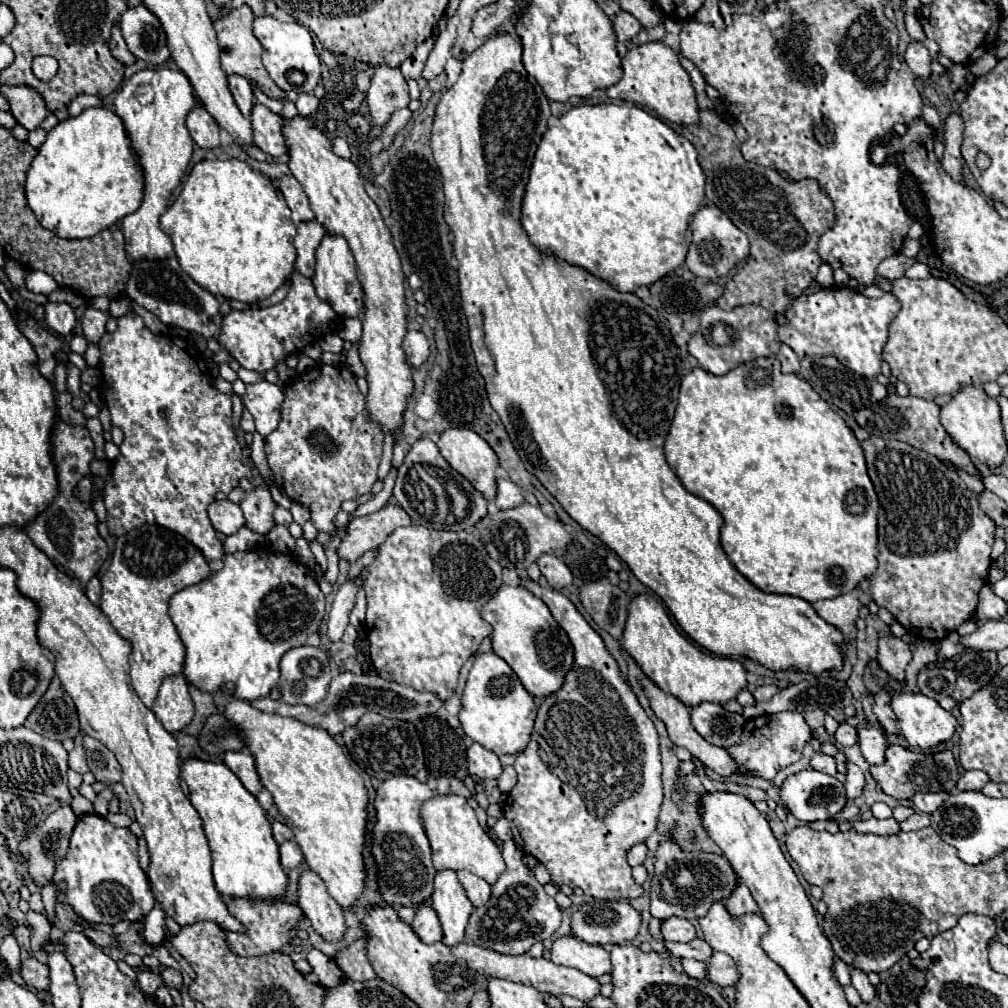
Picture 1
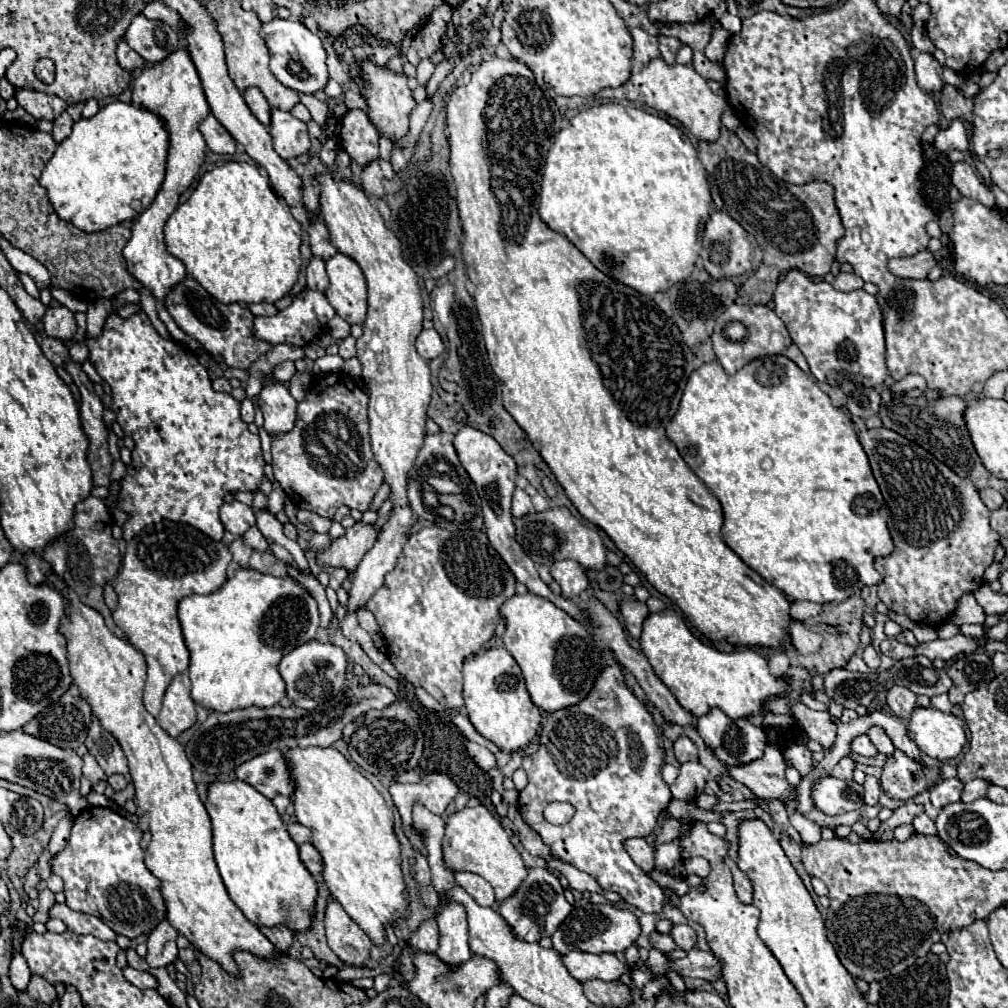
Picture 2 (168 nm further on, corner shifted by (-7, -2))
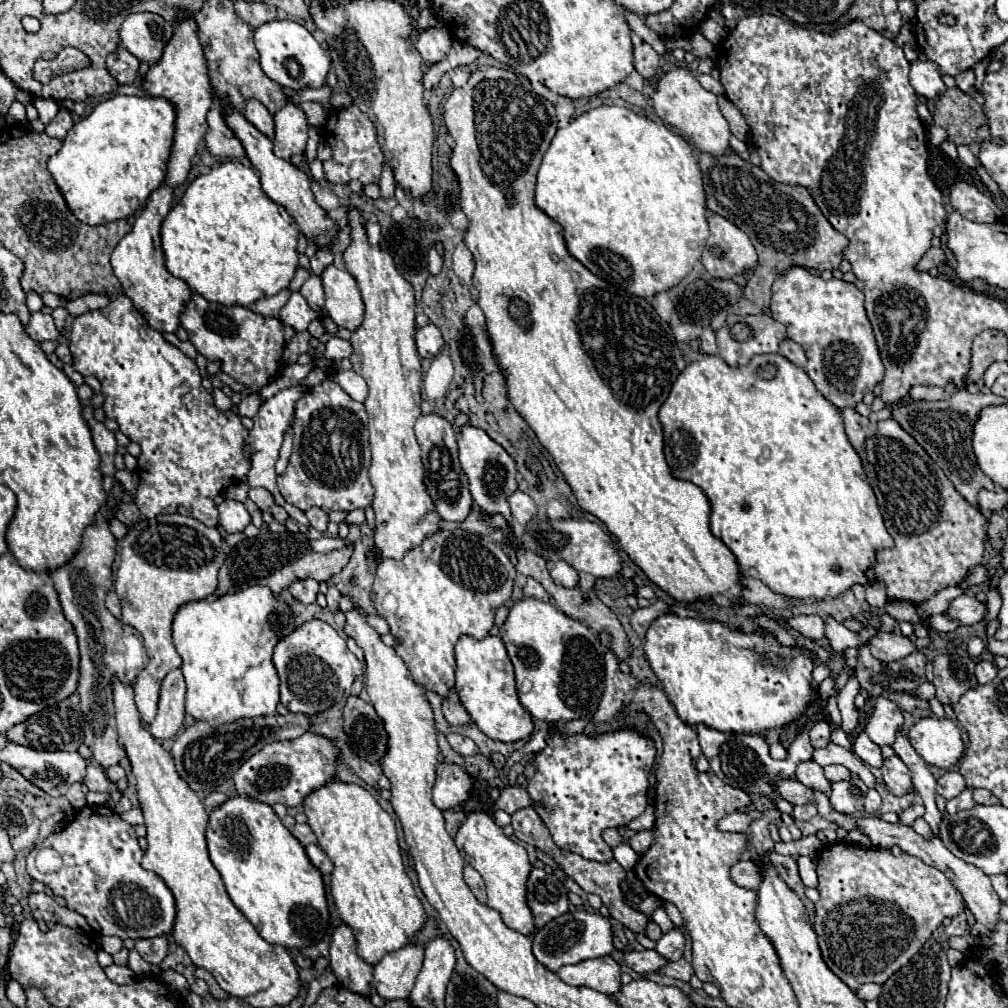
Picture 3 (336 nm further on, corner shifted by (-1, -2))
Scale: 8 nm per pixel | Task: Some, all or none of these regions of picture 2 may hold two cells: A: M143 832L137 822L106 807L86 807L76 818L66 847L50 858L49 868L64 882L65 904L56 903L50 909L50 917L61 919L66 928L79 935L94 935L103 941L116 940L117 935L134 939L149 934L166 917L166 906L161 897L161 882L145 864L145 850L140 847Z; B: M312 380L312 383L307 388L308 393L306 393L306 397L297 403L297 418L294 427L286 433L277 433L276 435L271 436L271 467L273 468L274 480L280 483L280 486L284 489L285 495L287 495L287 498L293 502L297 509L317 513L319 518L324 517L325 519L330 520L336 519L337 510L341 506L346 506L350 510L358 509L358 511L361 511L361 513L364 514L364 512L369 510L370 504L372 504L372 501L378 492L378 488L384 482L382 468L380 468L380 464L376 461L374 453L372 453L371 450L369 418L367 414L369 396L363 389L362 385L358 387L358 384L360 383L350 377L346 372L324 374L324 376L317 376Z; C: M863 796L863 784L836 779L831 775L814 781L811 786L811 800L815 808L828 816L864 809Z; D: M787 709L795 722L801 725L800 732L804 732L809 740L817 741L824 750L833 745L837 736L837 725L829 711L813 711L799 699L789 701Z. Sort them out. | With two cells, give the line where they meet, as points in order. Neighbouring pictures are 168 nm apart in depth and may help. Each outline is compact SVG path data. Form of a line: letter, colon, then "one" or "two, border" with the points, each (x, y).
A: two, border (64, 904), (78, 912), (97, 915), (117, 934)
B: one
C: one
D: one

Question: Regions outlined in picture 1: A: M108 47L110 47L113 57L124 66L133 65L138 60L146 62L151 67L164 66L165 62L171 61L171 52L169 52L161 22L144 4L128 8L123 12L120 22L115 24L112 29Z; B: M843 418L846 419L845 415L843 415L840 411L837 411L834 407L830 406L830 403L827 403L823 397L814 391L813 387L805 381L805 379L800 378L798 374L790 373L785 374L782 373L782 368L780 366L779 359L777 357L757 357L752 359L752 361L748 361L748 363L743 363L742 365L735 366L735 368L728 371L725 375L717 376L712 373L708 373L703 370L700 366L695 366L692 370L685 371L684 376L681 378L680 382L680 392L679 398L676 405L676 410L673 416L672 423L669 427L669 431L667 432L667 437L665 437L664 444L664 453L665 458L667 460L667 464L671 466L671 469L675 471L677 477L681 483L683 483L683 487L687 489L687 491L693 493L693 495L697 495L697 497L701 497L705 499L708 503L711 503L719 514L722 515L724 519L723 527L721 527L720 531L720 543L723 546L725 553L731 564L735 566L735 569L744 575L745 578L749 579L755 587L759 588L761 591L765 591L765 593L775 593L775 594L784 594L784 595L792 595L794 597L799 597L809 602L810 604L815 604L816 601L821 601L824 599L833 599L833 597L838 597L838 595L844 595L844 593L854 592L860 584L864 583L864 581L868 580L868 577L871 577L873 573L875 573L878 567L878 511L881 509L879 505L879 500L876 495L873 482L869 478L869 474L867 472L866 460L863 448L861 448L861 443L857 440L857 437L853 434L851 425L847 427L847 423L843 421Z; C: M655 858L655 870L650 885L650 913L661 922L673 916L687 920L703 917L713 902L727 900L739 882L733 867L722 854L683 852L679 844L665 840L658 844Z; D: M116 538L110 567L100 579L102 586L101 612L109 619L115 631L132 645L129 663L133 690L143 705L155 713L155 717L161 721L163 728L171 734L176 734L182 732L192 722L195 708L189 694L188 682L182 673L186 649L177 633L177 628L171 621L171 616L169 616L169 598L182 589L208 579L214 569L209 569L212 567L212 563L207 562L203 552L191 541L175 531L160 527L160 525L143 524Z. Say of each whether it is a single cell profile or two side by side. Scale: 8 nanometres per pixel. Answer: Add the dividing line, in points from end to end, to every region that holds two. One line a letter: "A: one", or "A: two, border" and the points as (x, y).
A: two, border (118, 23), (121, 36), (128, 50), (138, 59)
B: one
C: one
D: two, border (181, 673), (170, 674), (160, 683), (158, 692), (150, 706), (151, 708)

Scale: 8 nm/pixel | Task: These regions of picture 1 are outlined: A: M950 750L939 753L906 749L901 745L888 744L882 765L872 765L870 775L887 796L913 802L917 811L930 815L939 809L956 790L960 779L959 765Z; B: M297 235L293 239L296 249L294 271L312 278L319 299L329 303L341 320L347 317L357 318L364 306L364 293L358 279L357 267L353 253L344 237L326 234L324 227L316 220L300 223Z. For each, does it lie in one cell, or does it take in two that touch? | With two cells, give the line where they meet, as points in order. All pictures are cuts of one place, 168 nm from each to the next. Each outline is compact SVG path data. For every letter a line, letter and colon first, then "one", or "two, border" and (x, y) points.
A: two, border (950, 793), (944, 790), (919, 791), (912, 798)
B: two, border (325, 233), (315, 251), (314, 273), (312, 277)

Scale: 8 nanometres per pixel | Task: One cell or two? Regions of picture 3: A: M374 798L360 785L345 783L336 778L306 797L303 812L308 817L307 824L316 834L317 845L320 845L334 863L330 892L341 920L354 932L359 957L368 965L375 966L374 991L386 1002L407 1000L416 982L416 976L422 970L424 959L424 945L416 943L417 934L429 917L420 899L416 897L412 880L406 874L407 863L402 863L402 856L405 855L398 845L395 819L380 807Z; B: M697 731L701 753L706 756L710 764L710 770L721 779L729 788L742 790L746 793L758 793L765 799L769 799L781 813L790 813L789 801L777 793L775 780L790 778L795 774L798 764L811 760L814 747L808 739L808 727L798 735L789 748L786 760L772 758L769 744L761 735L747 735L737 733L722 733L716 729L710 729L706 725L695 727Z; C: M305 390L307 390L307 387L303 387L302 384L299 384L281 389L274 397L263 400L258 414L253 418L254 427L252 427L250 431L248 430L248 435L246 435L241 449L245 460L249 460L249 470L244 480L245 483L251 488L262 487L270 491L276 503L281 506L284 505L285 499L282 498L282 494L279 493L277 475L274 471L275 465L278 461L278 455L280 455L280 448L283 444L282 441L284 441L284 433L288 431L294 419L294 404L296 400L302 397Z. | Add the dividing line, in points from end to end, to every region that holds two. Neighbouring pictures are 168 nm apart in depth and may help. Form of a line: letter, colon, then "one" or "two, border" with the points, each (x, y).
A: two, border (415, 943), (406, 944), (401, 948), (388, 952), (374, 965)
B: one
C: one

